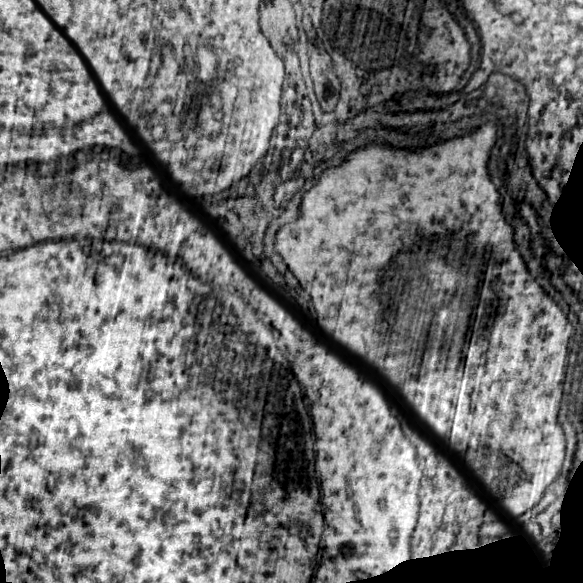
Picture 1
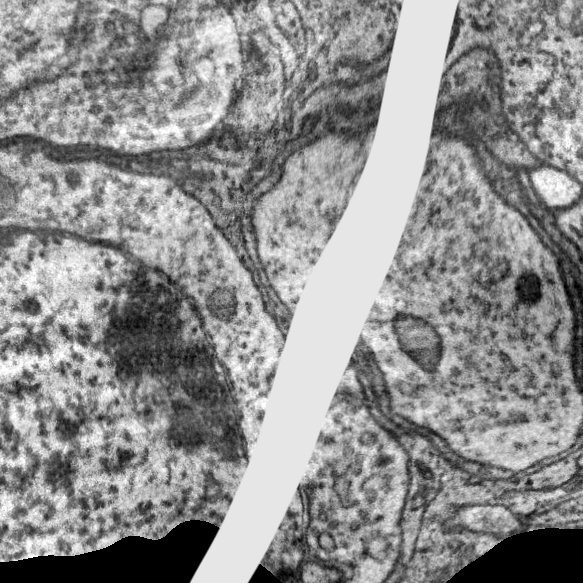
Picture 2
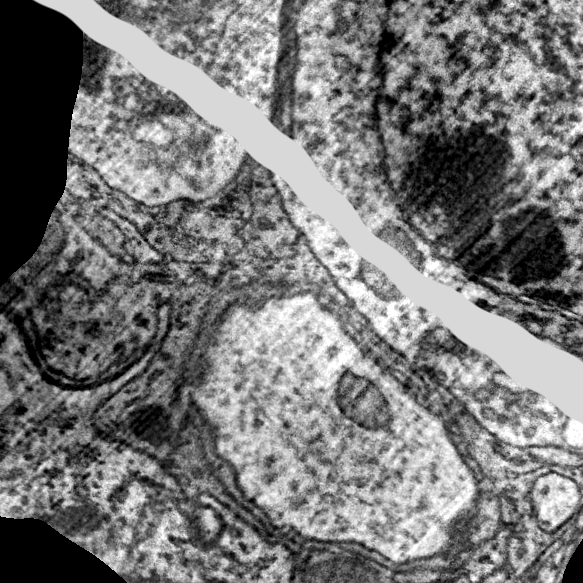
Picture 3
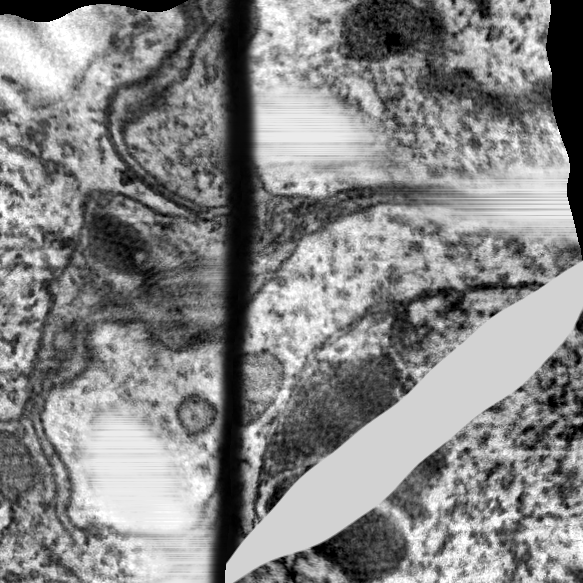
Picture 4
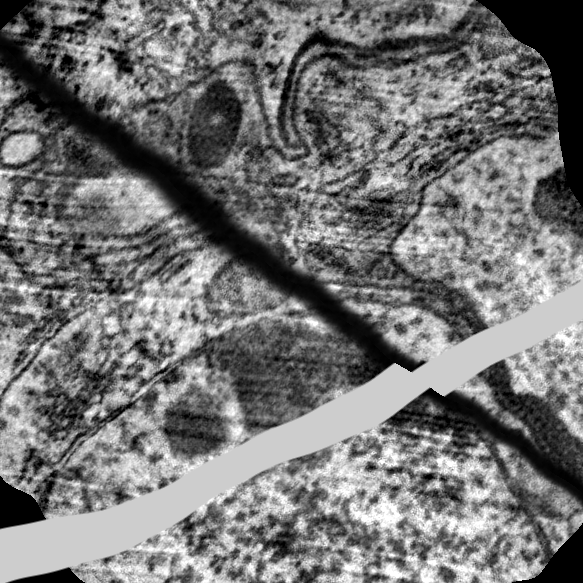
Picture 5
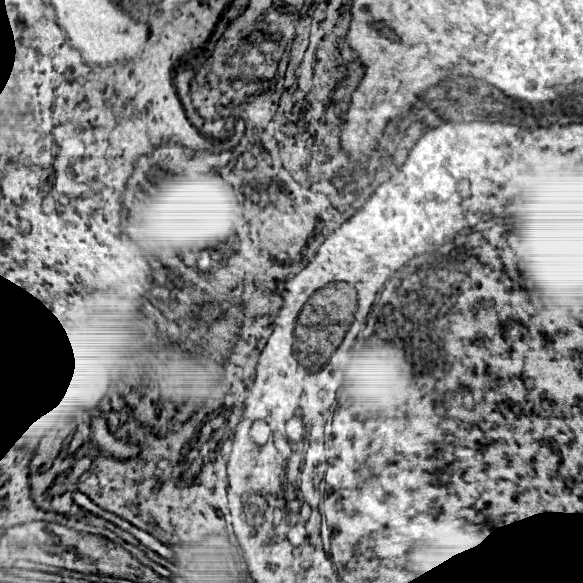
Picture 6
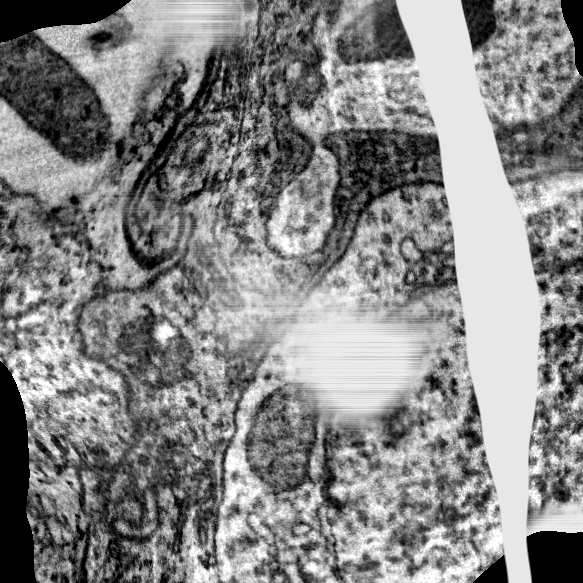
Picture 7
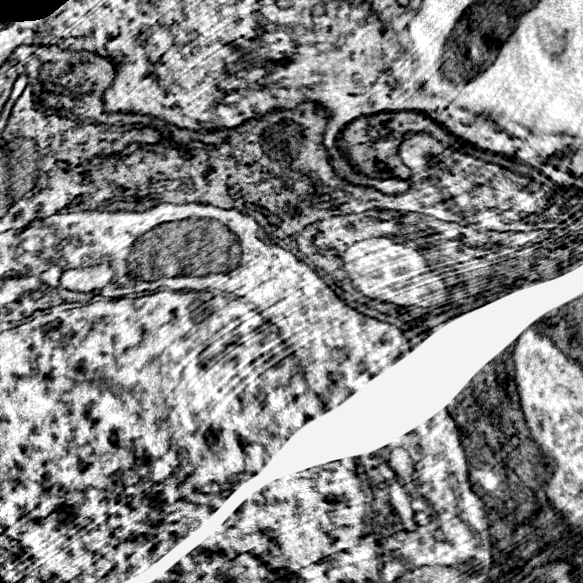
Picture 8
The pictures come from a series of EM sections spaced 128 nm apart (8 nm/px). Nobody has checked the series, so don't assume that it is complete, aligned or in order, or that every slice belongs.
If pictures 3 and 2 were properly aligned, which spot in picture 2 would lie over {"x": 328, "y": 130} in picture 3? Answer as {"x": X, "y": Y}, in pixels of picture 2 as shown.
{"x": 140, "y": 208}

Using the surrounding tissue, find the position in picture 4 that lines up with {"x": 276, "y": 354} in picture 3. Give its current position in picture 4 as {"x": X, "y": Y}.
{"x": 204, "y": 311}

